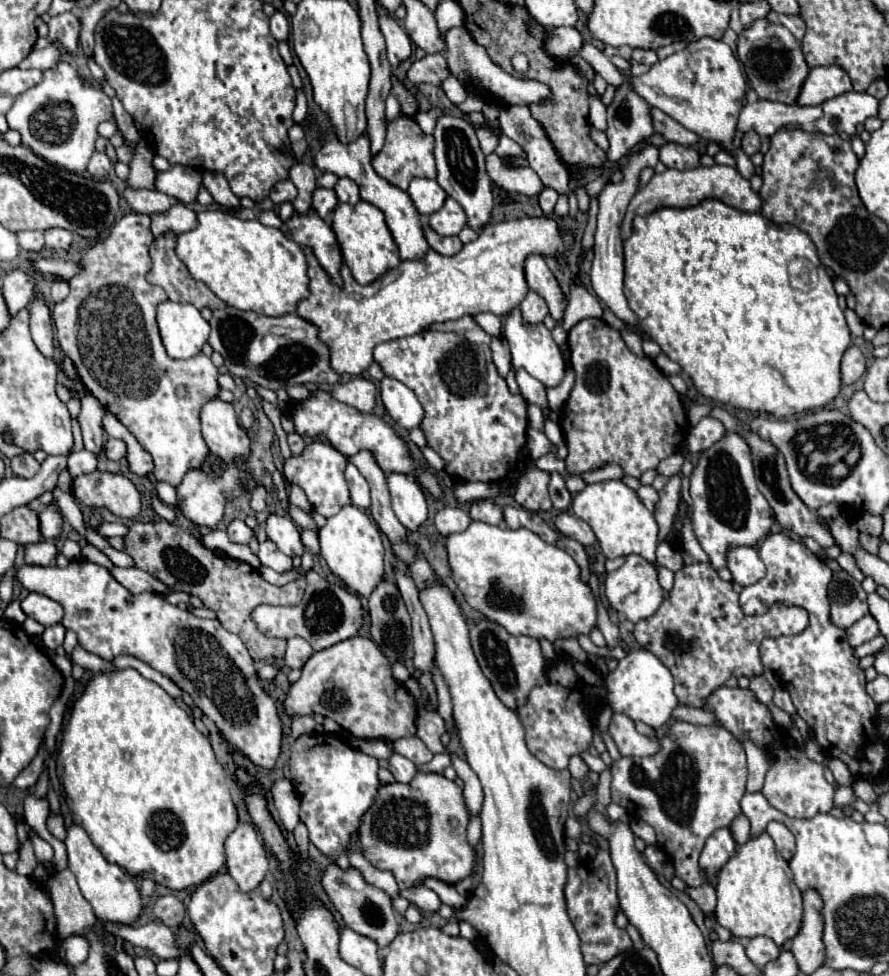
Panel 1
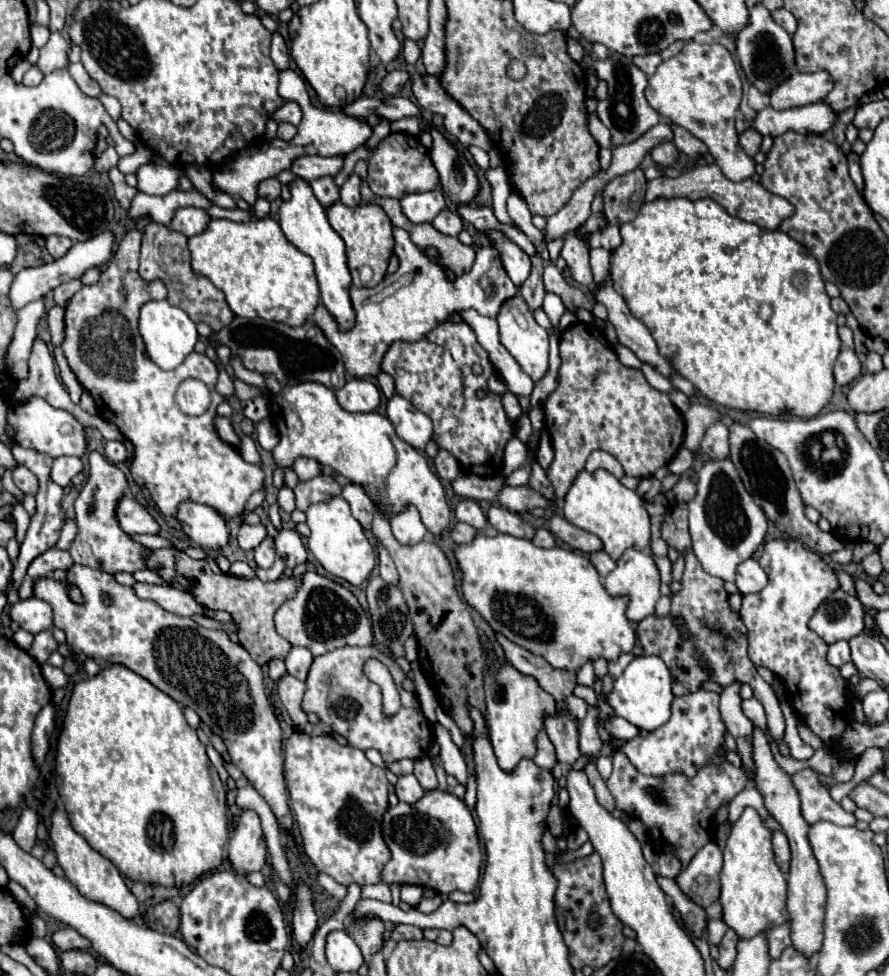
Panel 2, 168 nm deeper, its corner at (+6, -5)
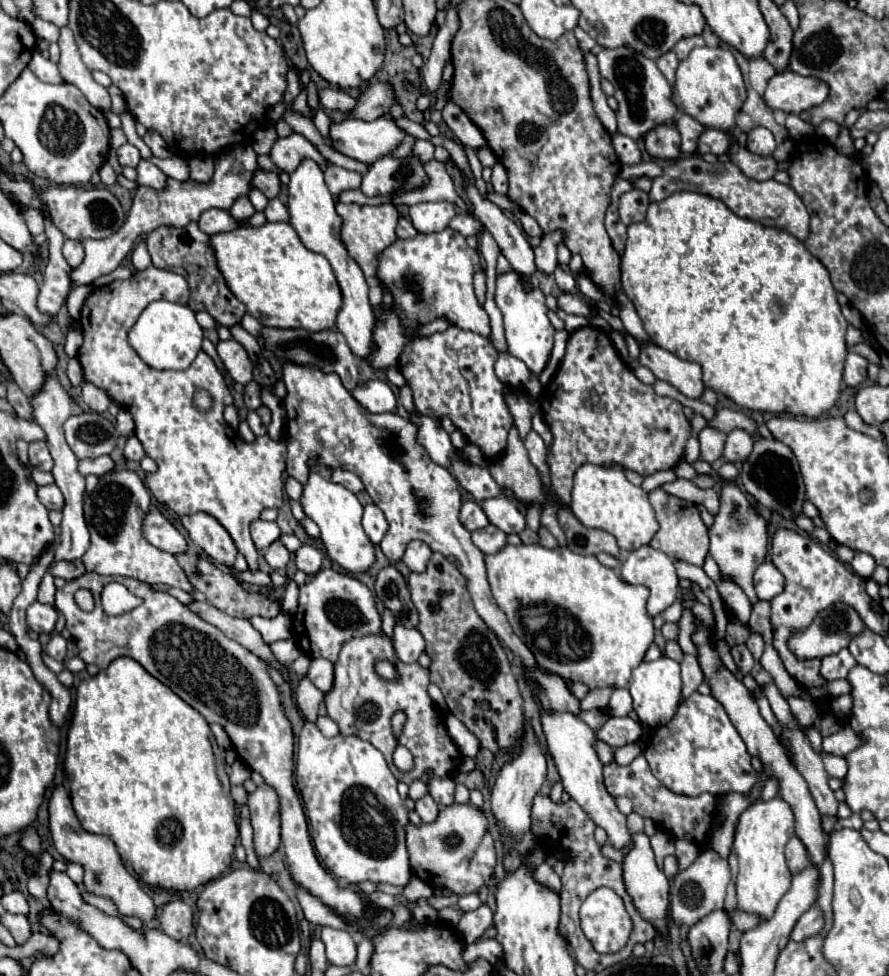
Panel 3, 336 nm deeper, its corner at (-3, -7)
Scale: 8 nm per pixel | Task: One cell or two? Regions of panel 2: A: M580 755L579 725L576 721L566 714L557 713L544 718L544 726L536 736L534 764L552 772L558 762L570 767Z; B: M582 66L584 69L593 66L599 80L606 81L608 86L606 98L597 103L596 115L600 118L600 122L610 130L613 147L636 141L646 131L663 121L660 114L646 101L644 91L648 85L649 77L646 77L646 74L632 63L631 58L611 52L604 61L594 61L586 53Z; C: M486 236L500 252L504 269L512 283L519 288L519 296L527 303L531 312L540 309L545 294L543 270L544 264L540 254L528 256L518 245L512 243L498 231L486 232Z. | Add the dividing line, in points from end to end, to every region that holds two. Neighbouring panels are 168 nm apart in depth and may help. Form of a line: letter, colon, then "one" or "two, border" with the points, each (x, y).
A: two, border (544, 727), (547, 737), (555, 750), (555, 757), (559, 761)
B: one
C: two, border (531, 256), (530, 272), (519, 288)

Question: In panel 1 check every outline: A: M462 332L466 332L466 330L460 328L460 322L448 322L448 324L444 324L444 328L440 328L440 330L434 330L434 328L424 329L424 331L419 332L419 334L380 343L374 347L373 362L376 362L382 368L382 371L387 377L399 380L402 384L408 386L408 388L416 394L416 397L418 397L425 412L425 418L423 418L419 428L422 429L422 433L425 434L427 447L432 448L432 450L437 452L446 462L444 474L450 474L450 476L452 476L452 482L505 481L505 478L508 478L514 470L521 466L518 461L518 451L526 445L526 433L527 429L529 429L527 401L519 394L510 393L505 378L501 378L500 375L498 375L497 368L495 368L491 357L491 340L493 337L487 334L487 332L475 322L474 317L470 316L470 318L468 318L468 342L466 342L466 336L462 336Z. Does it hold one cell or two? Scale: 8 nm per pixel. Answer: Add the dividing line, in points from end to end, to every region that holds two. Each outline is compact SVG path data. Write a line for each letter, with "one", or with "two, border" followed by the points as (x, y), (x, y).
A: one

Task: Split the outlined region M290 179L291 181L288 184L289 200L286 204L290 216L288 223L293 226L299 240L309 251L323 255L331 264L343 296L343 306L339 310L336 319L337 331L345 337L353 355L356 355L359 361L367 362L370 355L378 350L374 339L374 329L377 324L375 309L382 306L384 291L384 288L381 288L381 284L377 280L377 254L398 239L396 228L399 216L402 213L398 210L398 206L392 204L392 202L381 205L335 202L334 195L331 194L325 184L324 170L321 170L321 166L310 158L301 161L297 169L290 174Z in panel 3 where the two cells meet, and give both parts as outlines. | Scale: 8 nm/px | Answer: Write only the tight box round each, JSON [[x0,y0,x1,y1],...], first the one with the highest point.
[[286,158,378,362],[335,202,402,309]]

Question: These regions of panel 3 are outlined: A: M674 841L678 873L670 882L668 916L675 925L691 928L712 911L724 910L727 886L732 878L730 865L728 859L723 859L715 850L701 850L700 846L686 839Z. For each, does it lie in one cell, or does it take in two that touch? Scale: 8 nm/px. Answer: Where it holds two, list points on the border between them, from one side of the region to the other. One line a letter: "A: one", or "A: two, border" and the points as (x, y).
A: two, border (701, 850), (685, 868), (678, 870)

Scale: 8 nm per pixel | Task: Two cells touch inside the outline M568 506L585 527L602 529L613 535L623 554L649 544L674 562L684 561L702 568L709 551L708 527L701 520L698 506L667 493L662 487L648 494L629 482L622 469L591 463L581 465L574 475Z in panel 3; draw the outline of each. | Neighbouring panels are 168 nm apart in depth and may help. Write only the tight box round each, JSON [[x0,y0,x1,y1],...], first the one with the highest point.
[[568,463,659,554],[648,487,710,568]]

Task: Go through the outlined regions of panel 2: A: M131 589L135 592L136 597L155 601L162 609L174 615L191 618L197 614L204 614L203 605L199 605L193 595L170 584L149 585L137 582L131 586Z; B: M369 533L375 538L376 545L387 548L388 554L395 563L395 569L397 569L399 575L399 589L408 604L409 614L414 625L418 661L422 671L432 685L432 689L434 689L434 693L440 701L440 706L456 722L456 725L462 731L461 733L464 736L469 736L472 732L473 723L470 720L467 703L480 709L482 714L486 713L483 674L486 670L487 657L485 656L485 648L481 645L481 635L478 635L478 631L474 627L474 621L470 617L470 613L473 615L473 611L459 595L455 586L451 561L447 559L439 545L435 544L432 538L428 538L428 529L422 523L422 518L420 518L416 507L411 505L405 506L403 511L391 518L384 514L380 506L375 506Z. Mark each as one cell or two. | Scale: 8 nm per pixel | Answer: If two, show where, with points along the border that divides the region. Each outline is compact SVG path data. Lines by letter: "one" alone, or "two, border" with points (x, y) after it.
A: one
B: two, border (390, 518), (389, 522), (393, 536), (404, 545), (413, 545), (420, 540), (428, 538)

